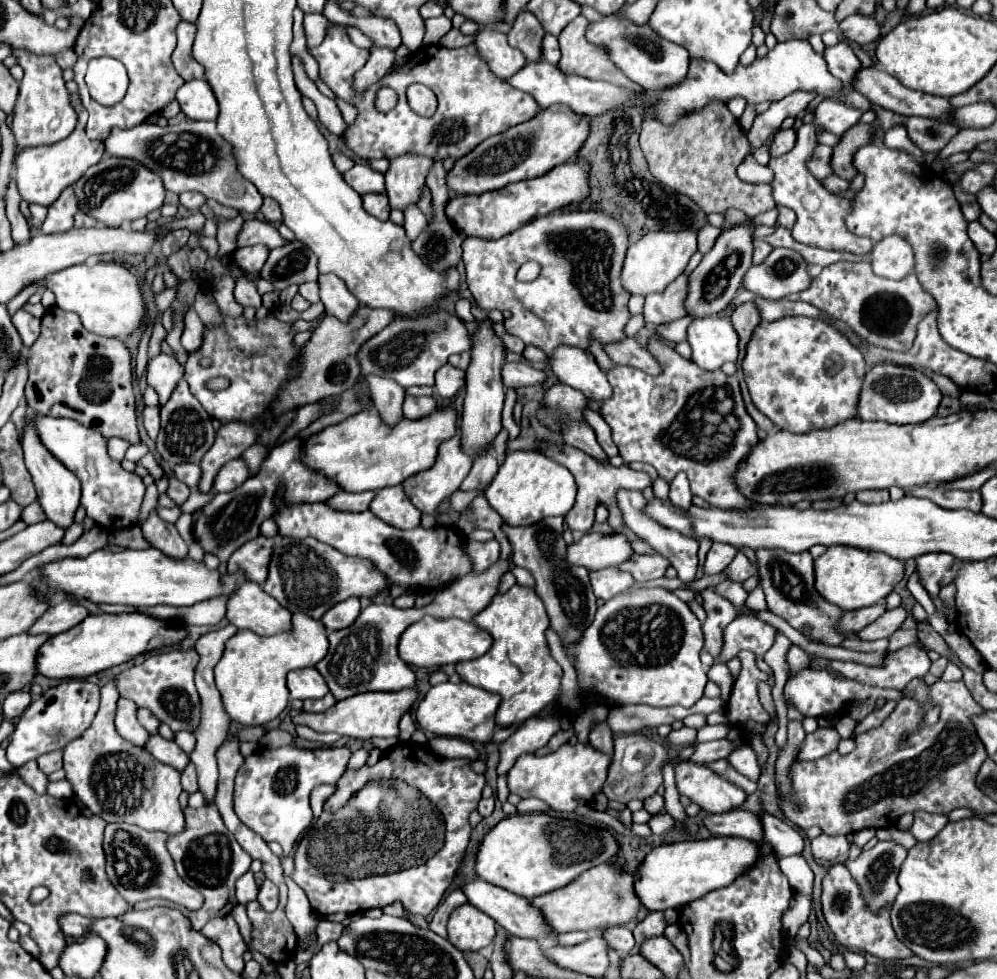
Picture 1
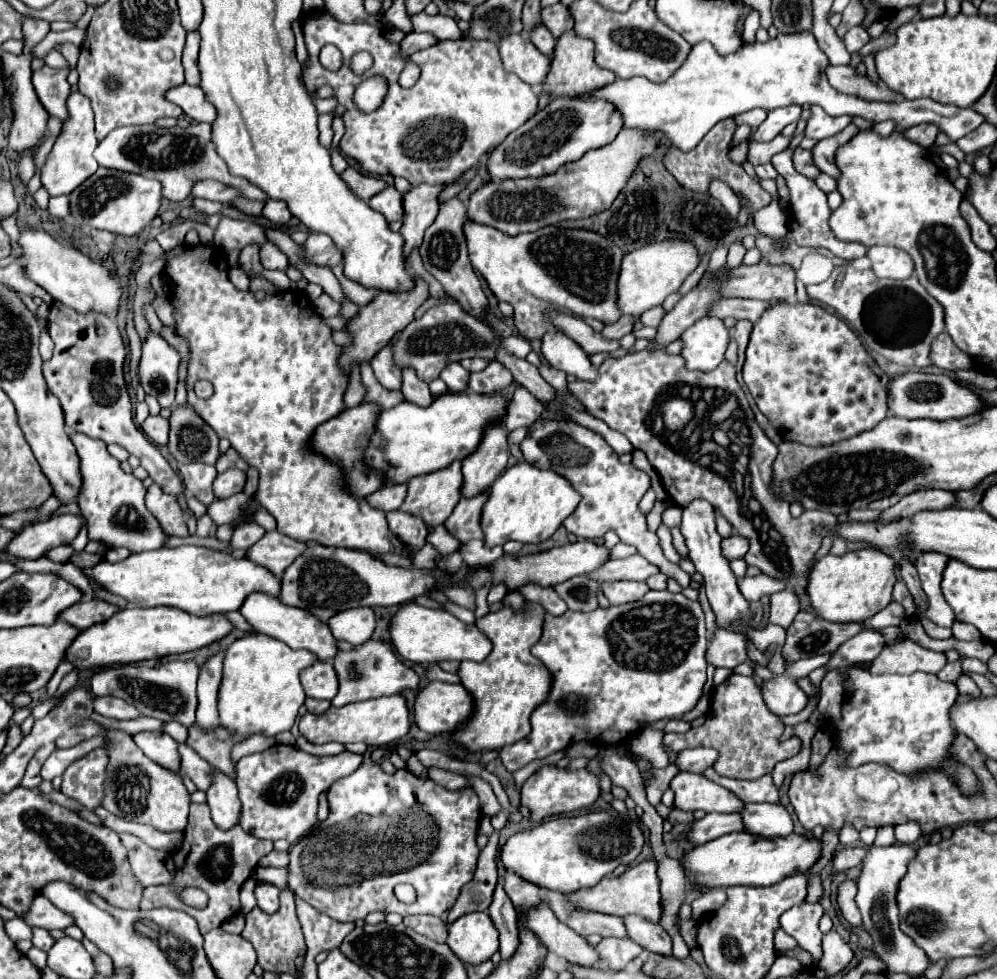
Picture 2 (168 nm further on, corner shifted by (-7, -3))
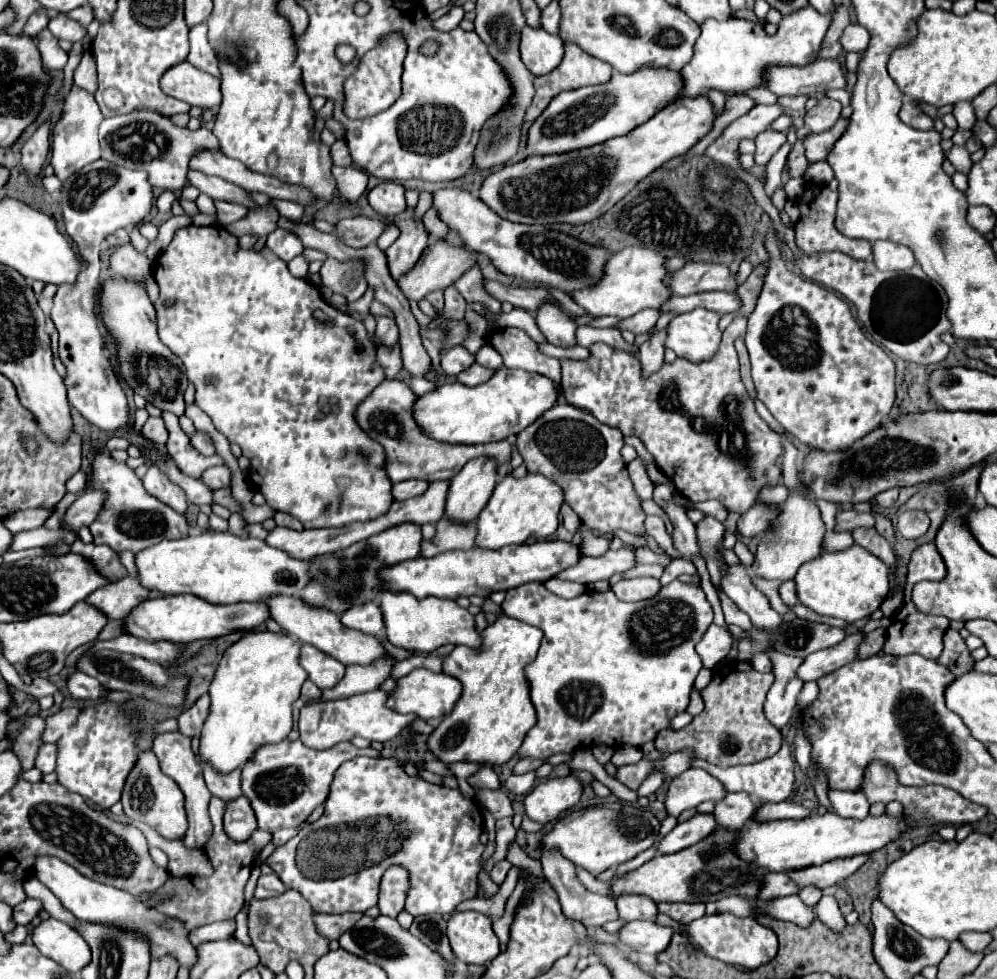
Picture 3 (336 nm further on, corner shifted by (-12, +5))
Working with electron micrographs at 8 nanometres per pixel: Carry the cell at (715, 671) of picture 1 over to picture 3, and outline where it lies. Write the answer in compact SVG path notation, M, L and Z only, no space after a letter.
M764 652L754 654L752 660L750 660L750 664L752 664L754 670L758 670L758 672L770 672L770 658L768 658Z

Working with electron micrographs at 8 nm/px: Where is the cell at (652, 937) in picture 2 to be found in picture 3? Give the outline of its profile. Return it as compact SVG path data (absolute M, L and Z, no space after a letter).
M618 896L616 906L624 922L630 922L630 920L652 920L654 922L658 914L656 904L648 900L646 896Z

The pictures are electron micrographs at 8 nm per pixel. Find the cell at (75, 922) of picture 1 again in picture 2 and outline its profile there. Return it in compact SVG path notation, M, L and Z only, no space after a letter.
M35 896L31 908L23 914L23 920L31 928L47 928L47 930L65 930L71 926L71 916L55 908L45 896Z

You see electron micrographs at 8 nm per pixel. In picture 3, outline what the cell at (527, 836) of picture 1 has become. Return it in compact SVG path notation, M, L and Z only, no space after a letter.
M616 802L614 810L606 806L594 806L580 812L566 814L556 820L554 828L542 836L540 850L560 850L560 854L570 860L574 866L588 870L590 874L598 876L600 872L618 866L626 860L632 860L646 848L656 842L660 830L660 822L656 816L640 806Z

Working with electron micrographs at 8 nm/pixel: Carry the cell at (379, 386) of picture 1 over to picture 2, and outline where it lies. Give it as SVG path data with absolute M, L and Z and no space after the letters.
M389 346L381 348L371 358L371 368L375 372L375 378L387 388L387 390L401 390L401 370L393 362L393 352Z

